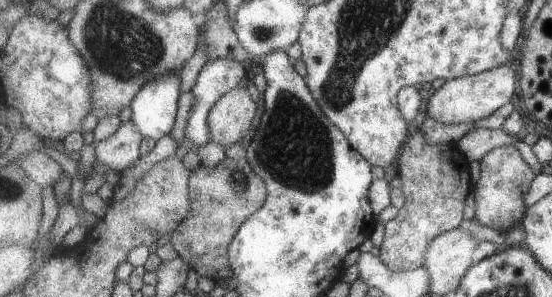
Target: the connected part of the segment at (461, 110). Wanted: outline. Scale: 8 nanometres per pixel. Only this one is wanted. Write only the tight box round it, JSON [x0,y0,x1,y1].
[424,62,518,124]

